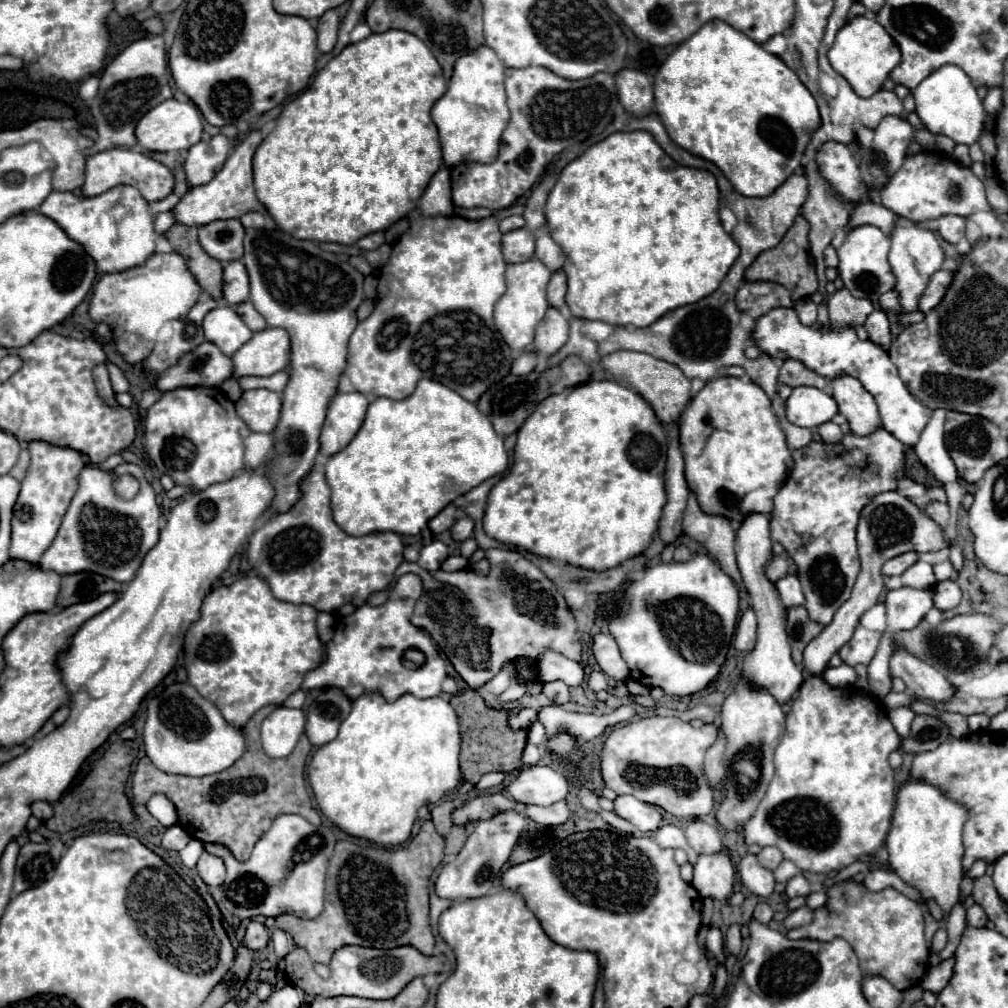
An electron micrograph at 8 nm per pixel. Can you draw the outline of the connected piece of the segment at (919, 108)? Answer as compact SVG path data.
M943 65L941 69L933 71L927 79L923 79L917 89L913 91L915 97L915 113L919 115L921 123L935 135L947 135L955 143L971 145L979 139L983 129L983 103L977 97L971 79L955 65Z

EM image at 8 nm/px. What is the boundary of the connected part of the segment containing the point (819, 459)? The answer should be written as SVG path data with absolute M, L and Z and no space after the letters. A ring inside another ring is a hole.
M879 427L877 431L859 437L847 433L839 443L811 441L807 447L793 451L793 469L785 479L783 487L775 495L775 509L771 513L771 539L781 543L785 551L797 565L797 575L805 593L805 607L817 623L831 623L837 609L849 599L855 579L859 575L861 563L857 555L857 523L861 517L861 509L879 493L895 491L897 481L905 477L905 451L907 447L899 443L889 431Z

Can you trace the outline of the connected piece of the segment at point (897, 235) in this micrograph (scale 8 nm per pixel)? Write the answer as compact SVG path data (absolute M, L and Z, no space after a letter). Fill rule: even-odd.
M897 219L895 231L891 233L891 251L889 251L889 263L895 275L895 291L899 291L899 303L905 313L917 311L917 303L927 289L927 283L935 271L941 269L945 261L945 255L939 247L939 241L933 231L921 229L917 223L909 219Z

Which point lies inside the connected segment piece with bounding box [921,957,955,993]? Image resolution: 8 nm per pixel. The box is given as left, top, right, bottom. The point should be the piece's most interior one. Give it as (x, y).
(937, 977)

